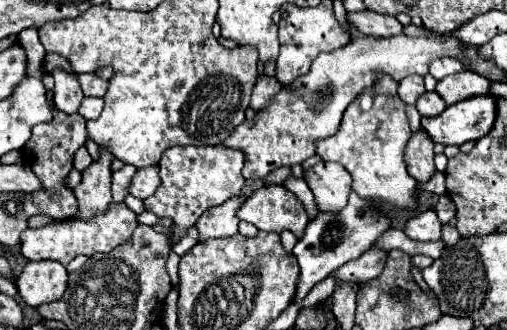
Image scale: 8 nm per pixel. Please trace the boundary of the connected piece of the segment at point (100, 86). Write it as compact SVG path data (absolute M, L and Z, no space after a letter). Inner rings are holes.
M78 74L78 80L80 80L84 96L100 96L102 98L106 94L108 82L98 78L96 74Z

